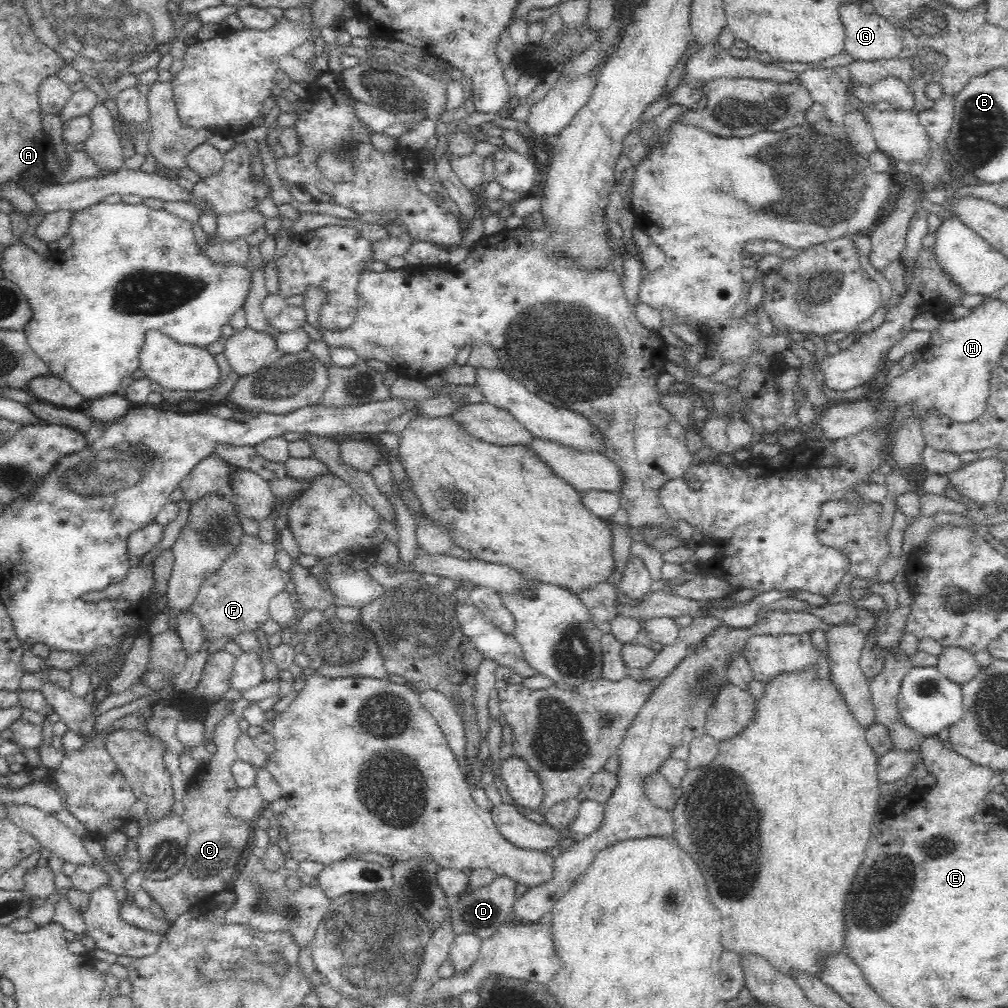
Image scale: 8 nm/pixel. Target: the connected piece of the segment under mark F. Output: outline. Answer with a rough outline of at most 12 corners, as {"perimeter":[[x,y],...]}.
{"perimeter":[[242,532],[187,610],[206,641],[260,629],[291,582]]}

